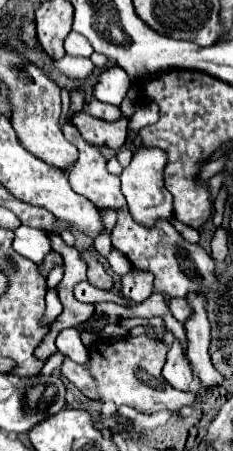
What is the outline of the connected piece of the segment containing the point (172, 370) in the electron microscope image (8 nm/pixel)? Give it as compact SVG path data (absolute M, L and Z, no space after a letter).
M175 340L167 352L167 364L163 368L163 378L177 390L191 390L193 386L193 370L191 370L191 364L189 360L185 358L183 350L181 350L181 344Z

